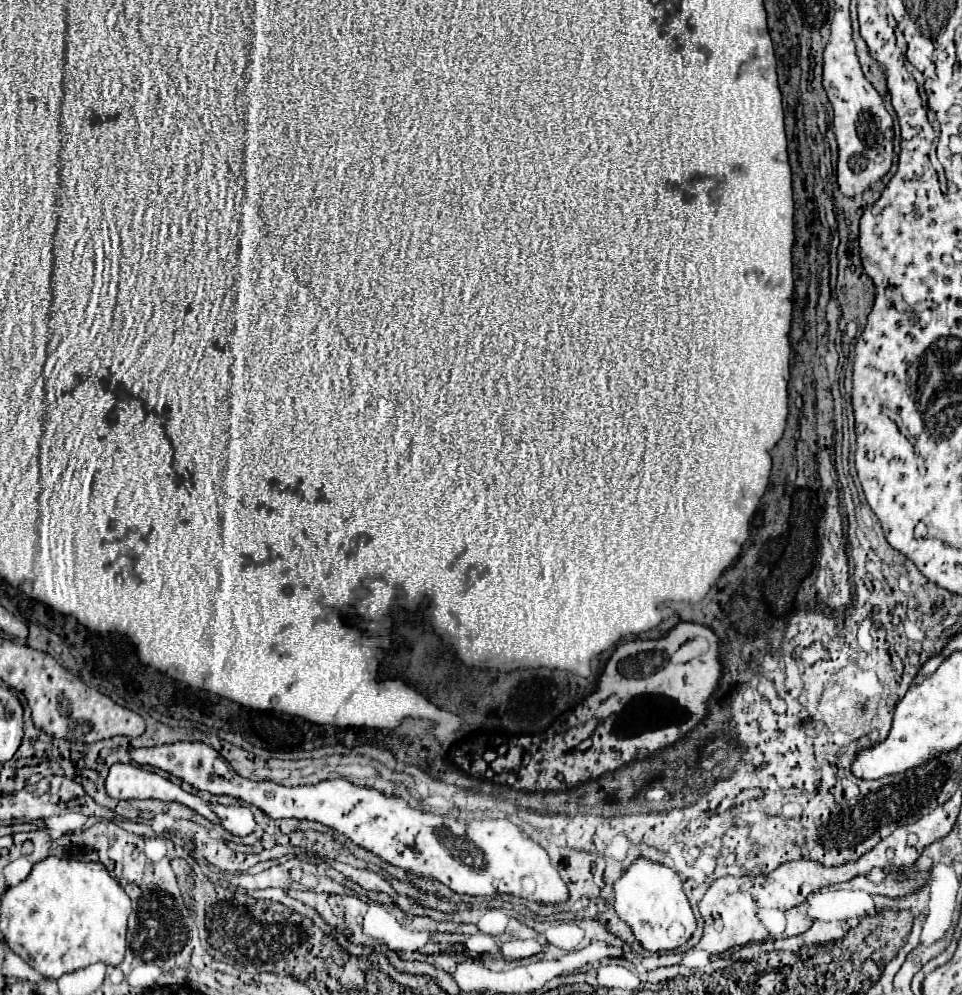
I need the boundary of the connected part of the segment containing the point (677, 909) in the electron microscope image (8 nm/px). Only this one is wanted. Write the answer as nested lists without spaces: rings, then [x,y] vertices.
[[[644,856],[634,858],[628,870],[624,870],[614,882],[614,908],[618,916],[628,922],[642,946],[650,952],[674,950],[682,946],[696,930],[696,920],[682,890],[680,876],[666,864],[648,860]]]

